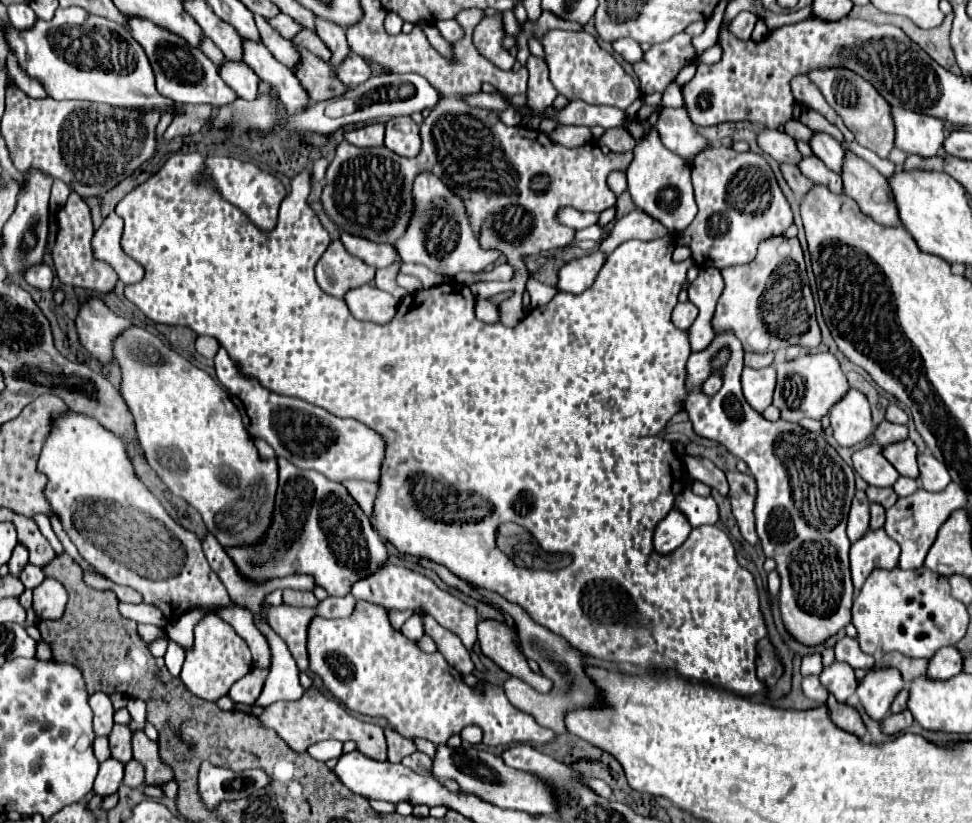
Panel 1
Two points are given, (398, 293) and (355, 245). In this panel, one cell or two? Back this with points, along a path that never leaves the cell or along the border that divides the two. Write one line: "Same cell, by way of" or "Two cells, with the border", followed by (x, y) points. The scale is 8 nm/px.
Two cells, with the border (377, 270), (387, 268), (389, 267), (389, 265), (396, 264), (396, 262), (401, 262)

